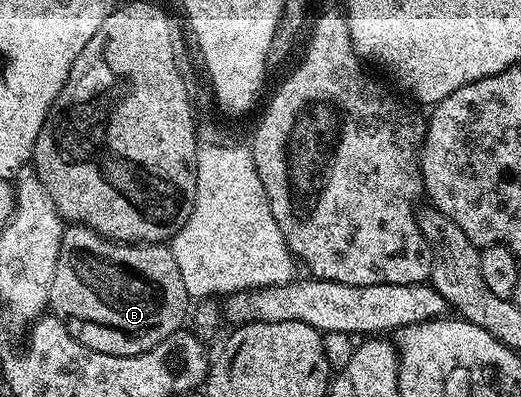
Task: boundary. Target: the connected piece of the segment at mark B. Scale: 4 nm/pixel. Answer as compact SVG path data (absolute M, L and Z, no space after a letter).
M69 224L62 235L62 247L58 255L58 267L54 267L54 283L50 283L50 295L48 303L51 312L63 321L71 337L77 337L86 347L90 347L99 353L114 355L115 357L133 357L139 353L150 351L162 339L174 335L185 324L184 316L188 313L190 298L186 291L186 283L182 283L182 274L178 271L178 263L174 263L174 255L171 248L164 243L121 243L119 241L109 241L95 233L90 227Z

